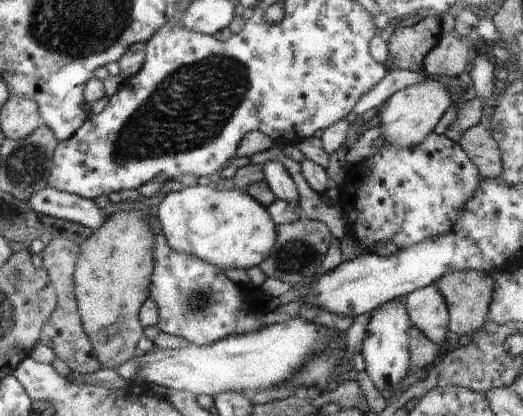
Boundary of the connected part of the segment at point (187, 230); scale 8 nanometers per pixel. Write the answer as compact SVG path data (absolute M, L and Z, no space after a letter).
M196 184L168 192L155 214L169 246L224 269L258 267L276 243L276 225L268 210L246 191L228 184L213 189Z

